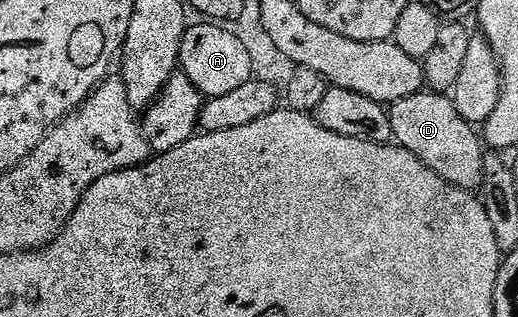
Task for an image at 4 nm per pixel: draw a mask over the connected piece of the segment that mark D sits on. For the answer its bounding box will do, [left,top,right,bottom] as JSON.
[390,91,486,191]

